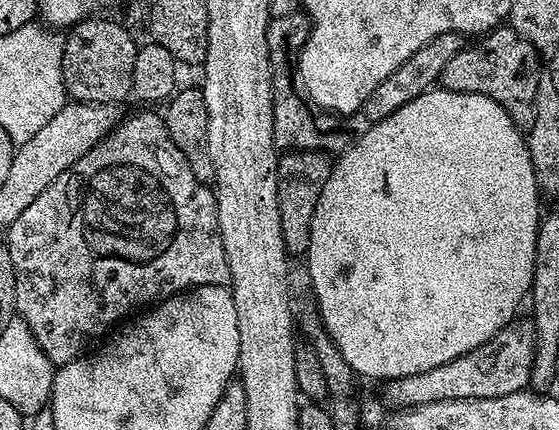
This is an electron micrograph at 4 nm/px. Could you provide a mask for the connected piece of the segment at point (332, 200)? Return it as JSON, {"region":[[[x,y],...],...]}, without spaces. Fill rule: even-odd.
{"region":[[[433,89],[414,97],[414,101],[406,101],[402,109],[390,113],[390,117],[382,117],[382,121],[367,129],[369,131],[358,135],[352,146],[335,160],[326,185],[322,185],[318,209],[314,209],[310,225],[306,266],[310,269],[310,277],[314,277],[314,293],[320,302],[324,328],[338,345],[342,357],[346,357],[357,376],[387,381],[426,373],[426,369],[438,369],[438,365],[446,365],[446,361],[454,361],[454,357],[462,357],[478,349],[478,345],[486,345],[490,337],[517,318],[520,302],[529,298],[532,289],[542,192],[534,173],[534,161],[530,161],[525,132],[519,131],[514,121],[510,121],[510,113],[506,113],[498,101],[490,101],[485,95]]]}

